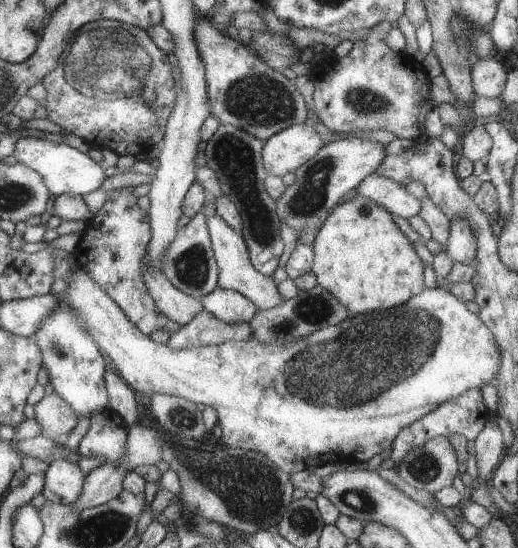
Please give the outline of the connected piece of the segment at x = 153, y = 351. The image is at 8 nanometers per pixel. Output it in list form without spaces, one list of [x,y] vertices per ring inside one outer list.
[[[70,260],[73,265],[71,270],[73,281],[68,283],[68,289],[60,296],[67,308],[74,311],[80,324],[90,333],[90,336],[99,346],[101,353],[109,356],[109,359],[118,367],[119,375],[135,390],[147,395],[165,394],[179,396],[190,402],[203,403],[211,406],[218,413],[218,425],[222,429],[221,441],[230,448],[241,448],[259,452],[268,457],[279,470],[289,475],[295,472],[307,470],[309,466],[319,467],[326,463],[340,464],[344,461],[368,462],[382,451],[392,449],[393,442],[399,431],[411,425],[414,421],[425,417],[435,411],[442,403],[450,399],[458,398],[469,390],[480,390],[485,383],[494,384],[500,370],[502,357],[497,347],[495,336],[491,330],[481,321],[478,315],[473,314],[460,299],[457,299],[444,287],[425,288],[420,294],[413,296],[407,303],[378,312],[357,314],[339,323],[339,325],[327,326],[311,335],[294,339],[291,343],[283,345],[271,345],[257,340],[229,340],[219,345],[197,346],[187,349],[173,349],[167,344],[153,341],[151,336],[146,336],[138,327],[135,327],[123,310],[107,295],[100,285],[92,280],[82,268]]]

